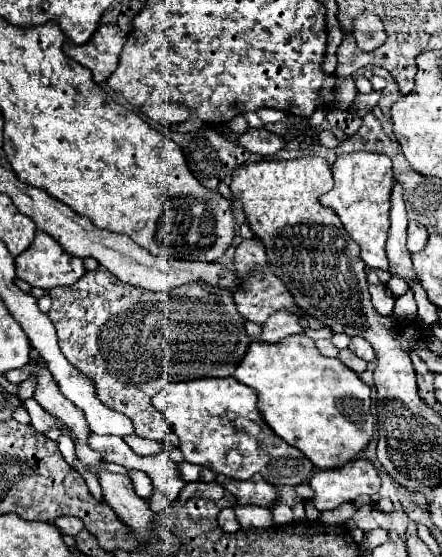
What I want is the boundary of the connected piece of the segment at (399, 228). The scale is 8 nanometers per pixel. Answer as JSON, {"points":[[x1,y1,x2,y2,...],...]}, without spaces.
{"points":[[395,182,391,194,391,230,385,250,389,258,389,272,411,284,417,276,411,264,411,254,405,248,405,238,407,238,407,214,405,214,399,182]]}

